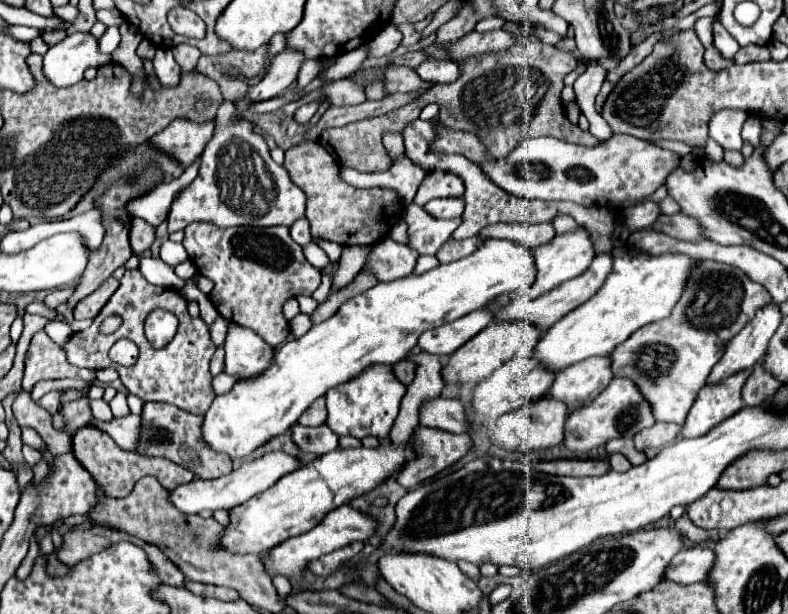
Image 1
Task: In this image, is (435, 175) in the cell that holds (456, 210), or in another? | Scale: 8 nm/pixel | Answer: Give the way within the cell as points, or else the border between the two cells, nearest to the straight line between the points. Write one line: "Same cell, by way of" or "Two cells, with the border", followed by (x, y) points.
Two cells, with the border (424, 207), (428, 202), (430, 202), (430, 200), (436, 198), (453, 198), (464, 196)

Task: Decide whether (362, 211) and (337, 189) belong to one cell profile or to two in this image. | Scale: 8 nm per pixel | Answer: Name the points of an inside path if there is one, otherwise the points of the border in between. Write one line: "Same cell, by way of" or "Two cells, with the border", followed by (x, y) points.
Same cell, by way of (337, 200)

